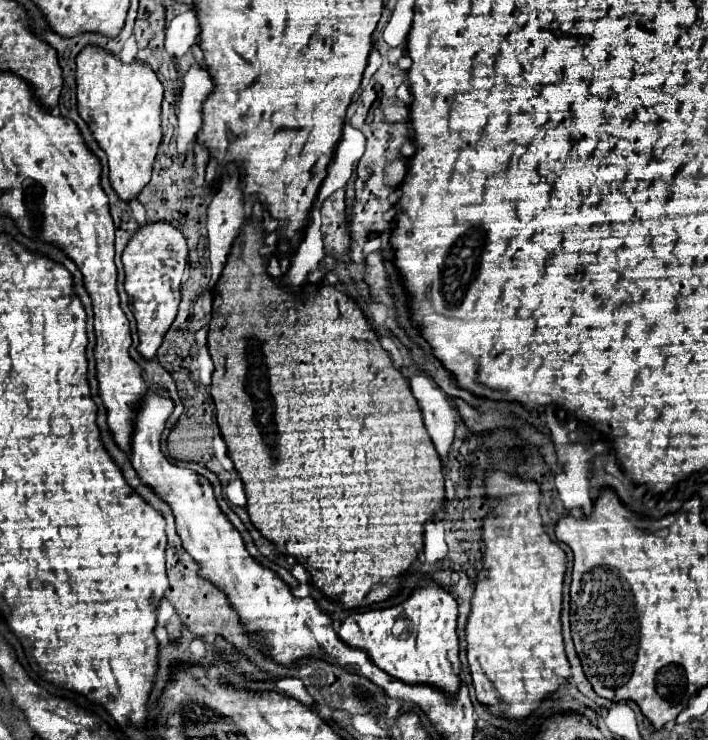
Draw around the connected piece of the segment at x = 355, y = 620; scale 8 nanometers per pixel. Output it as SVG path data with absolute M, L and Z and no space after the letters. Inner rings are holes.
M430 577L398 605L386 609L352 611L340 625L340 639L350 647L362 649L388 675L404 683L426 683L446 693L456 693L460 687L460 659L456 635L458 605L452 593Z

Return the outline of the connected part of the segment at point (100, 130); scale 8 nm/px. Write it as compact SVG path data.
M98 45L84 47L80 51L80 55L76 57L76 83L78 83L78 111L80 111L82 119L90 125L100 147L108 155L112 187L120 195L120 199L130 201L150 181L156 151L158 151L158 145L162 141L160 117L162 117L164 87L148 63L142 63L142 61L124 63L118 55L110 53L108 49L102 49Z

